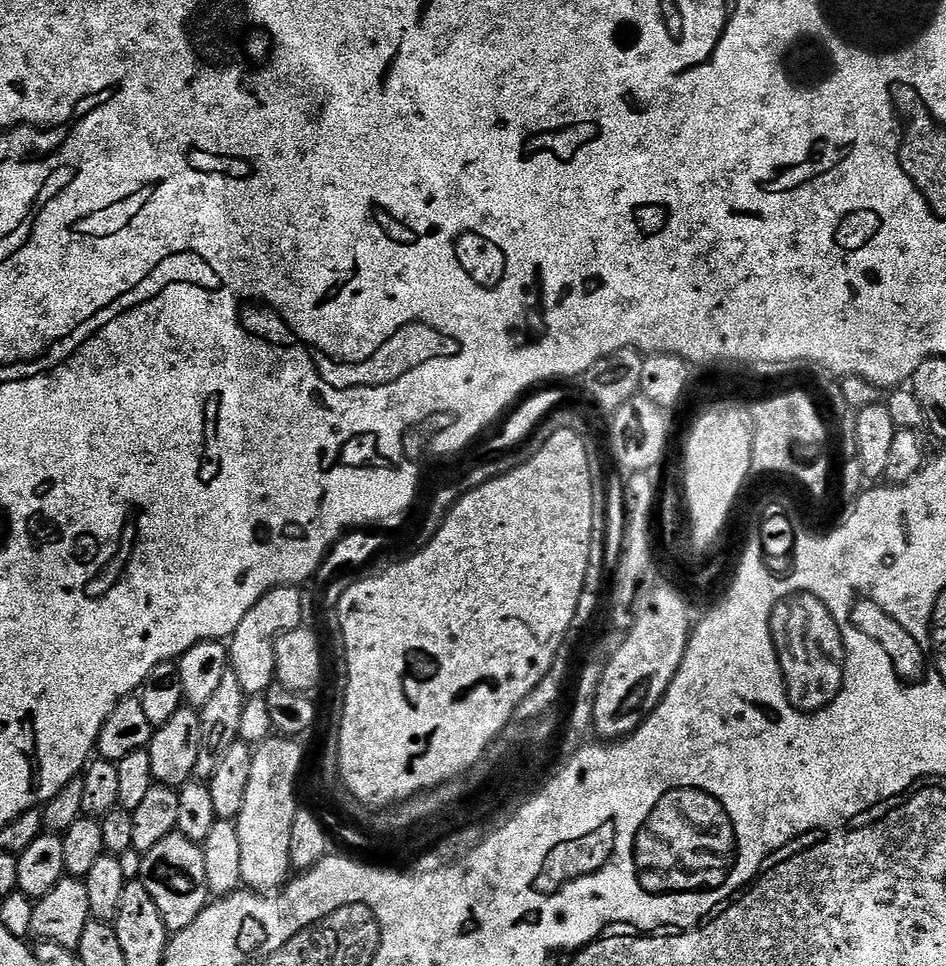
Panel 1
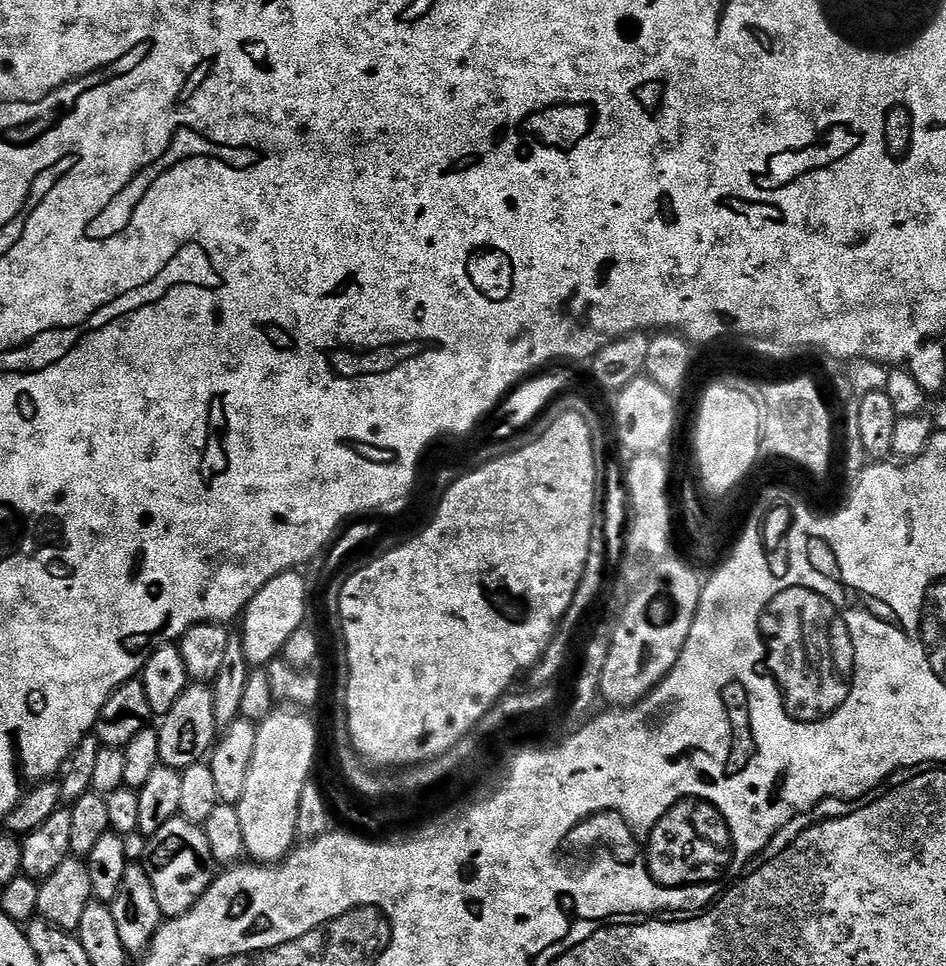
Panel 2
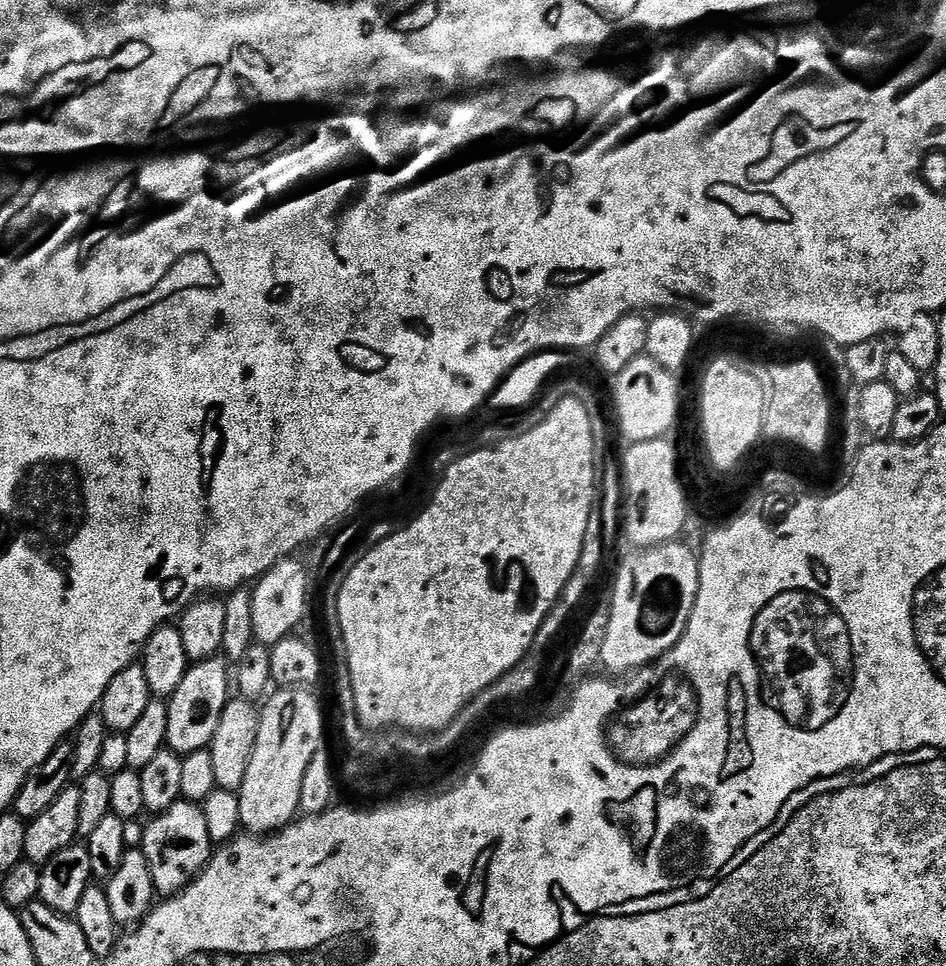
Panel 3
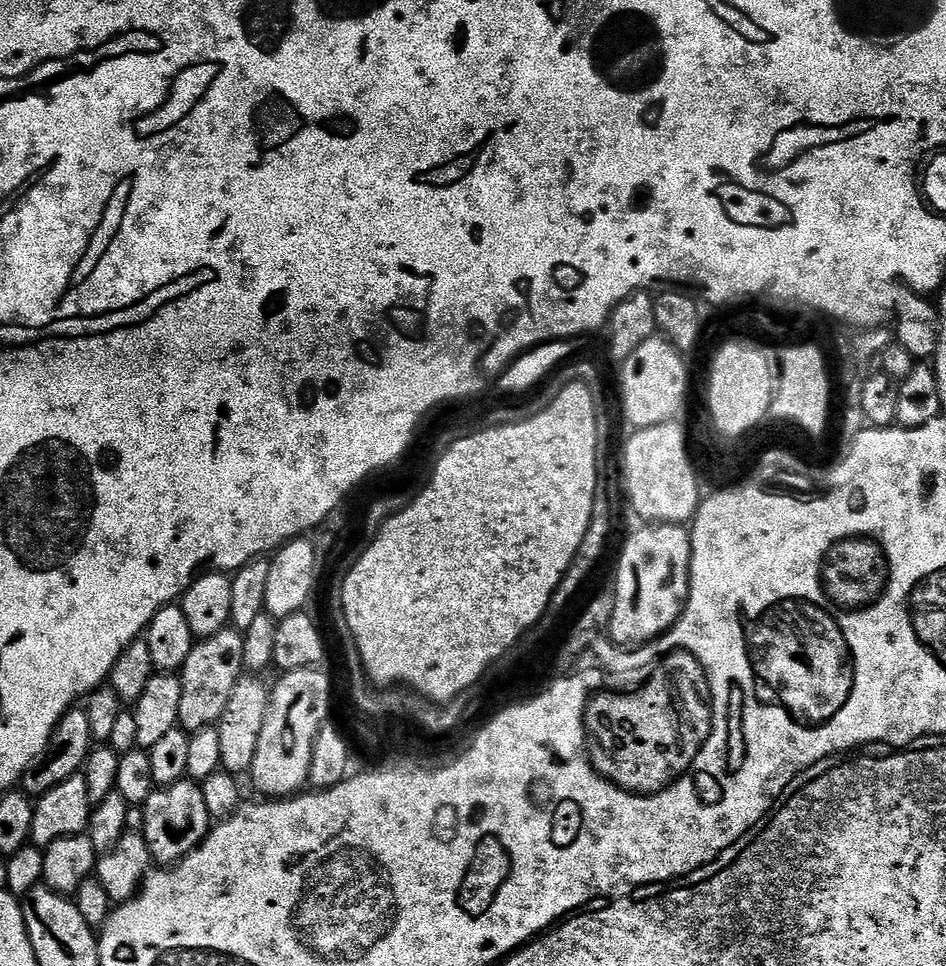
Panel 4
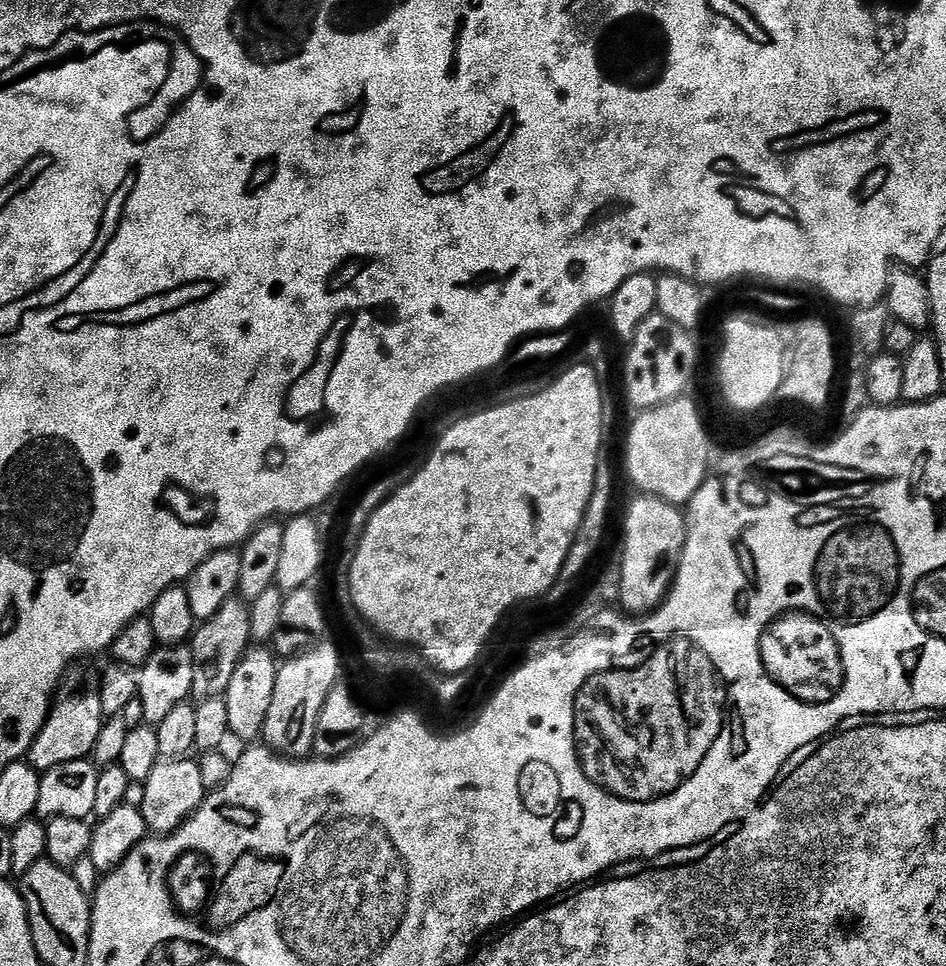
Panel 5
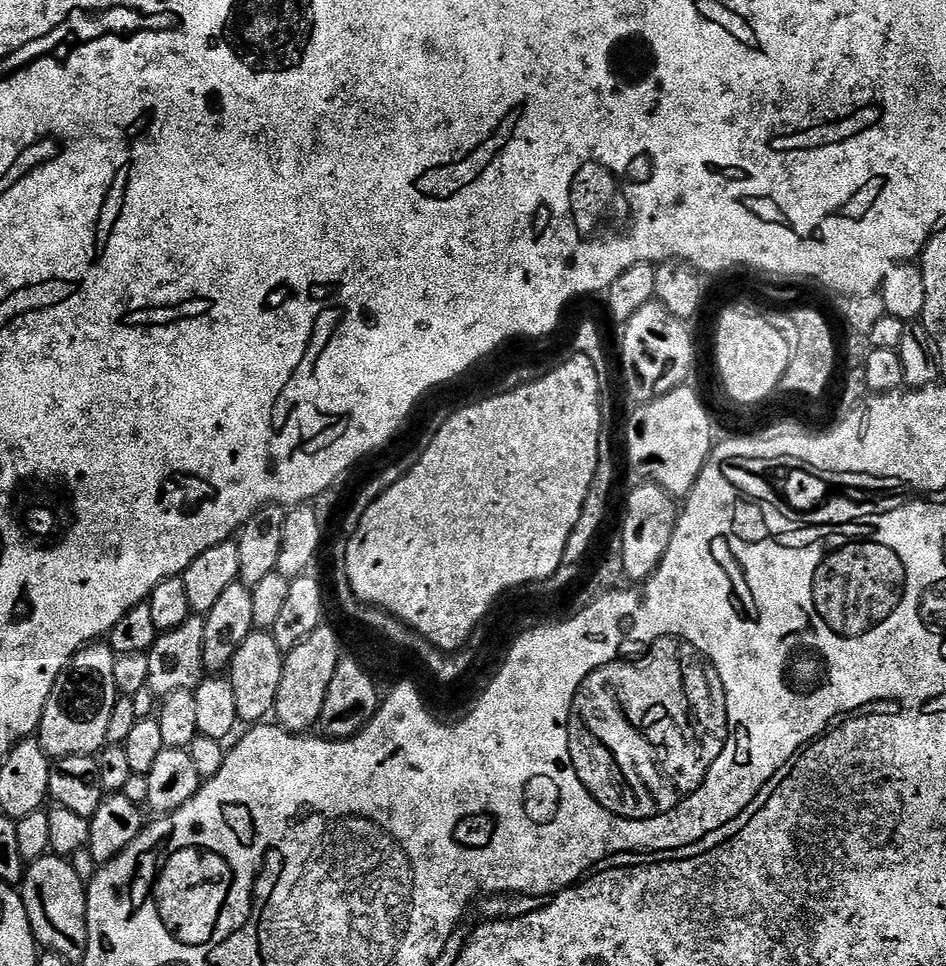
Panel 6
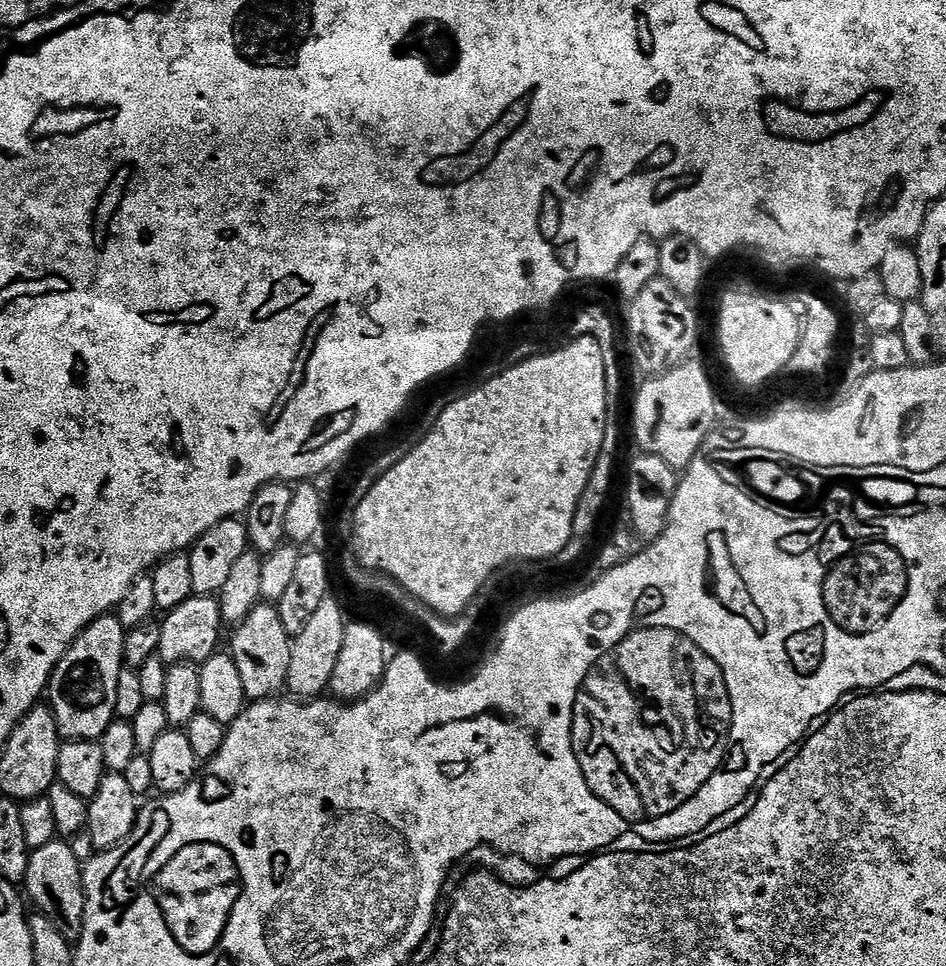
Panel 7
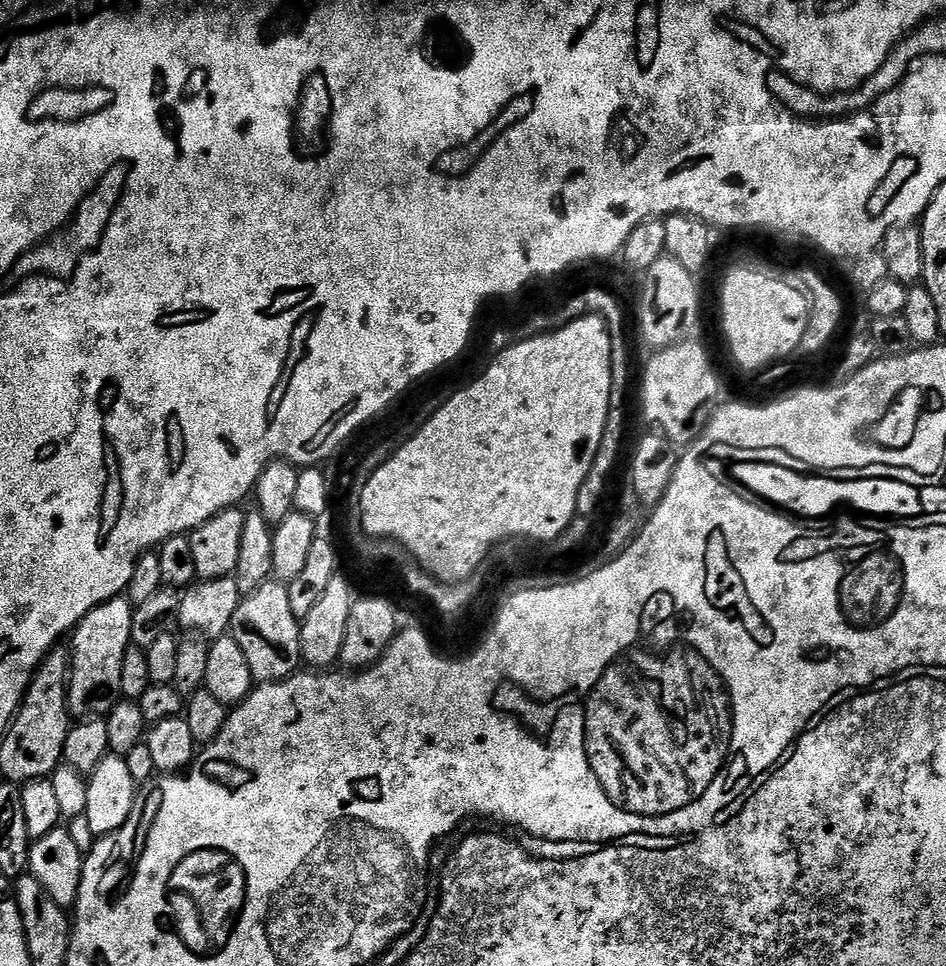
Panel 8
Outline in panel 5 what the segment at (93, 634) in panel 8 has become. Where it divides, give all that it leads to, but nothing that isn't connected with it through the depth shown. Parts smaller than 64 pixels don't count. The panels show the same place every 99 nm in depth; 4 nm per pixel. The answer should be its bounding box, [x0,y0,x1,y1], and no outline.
[26,662,106,774]

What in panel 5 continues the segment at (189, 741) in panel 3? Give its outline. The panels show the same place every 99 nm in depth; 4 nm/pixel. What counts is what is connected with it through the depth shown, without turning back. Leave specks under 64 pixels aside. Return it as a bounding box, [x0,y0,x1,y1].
[190,599,253,701]

